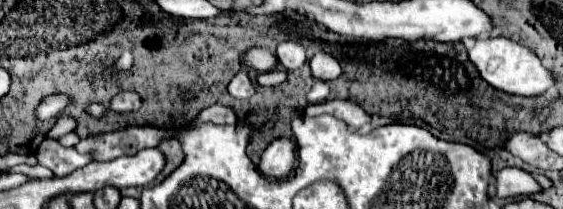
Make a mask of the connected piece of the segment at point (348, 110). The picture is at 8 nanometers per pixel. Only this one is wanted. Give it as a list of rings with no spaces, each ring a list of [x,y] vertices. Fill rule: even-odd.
[[[327,99],[320,103],[306,106],[306,116],[315,117],[324,113],[334,115],[336,119],[348,123],[348,127],[362,127],[364,123],[370,121],[370,115],[364,109],[360,109],[354,100],[350,99]]]

